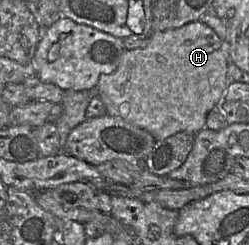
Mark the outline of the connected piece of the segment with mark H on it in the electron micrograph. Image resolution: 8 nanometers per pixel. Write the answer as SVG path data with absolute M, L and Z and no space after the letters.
M192 21L181 27L152 32L151 40L144 48L124 50L117 69L100 76L97 91L108 115L147 130L155 140L166 139L178 132L195 136L206 127L208 113L224 100L229 63L230 44L207 24Z

